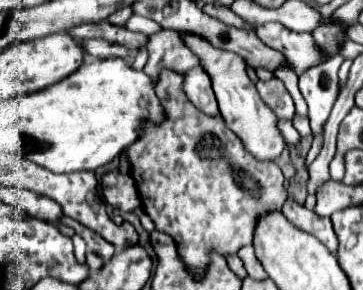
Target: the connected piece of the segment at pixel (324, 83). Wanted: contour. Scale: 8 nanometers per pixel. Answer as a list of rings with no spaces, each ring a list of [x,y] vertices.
[[[334,56],[330,62],[300,76],[300,92],[308,104],[310,122],[328,120],[330,110],[338,98],[338,68],[342,60],[342,56]]]

